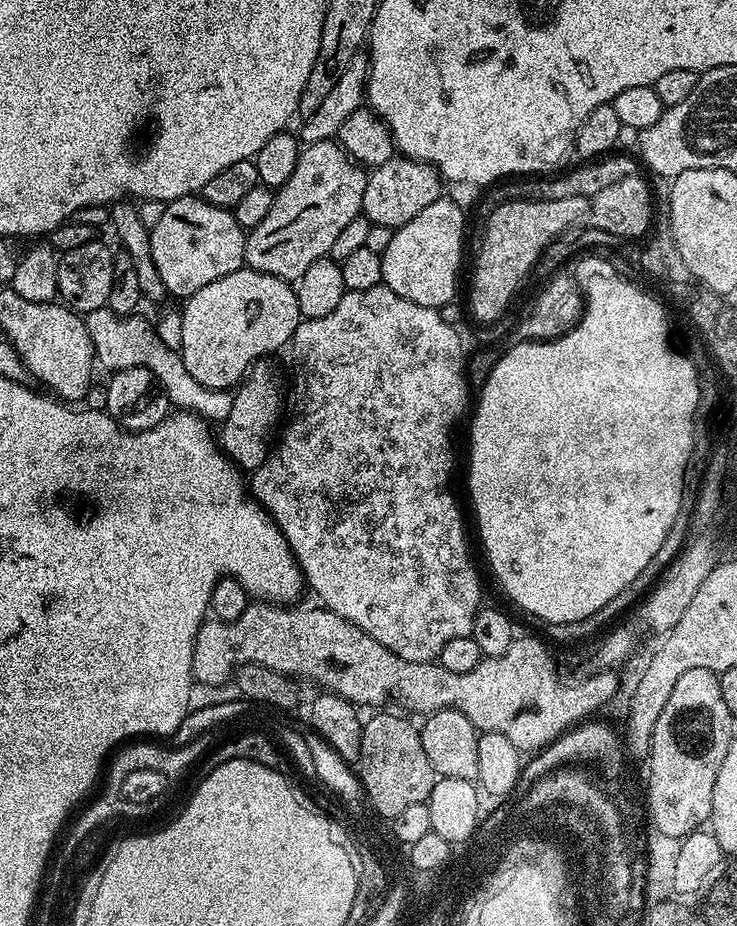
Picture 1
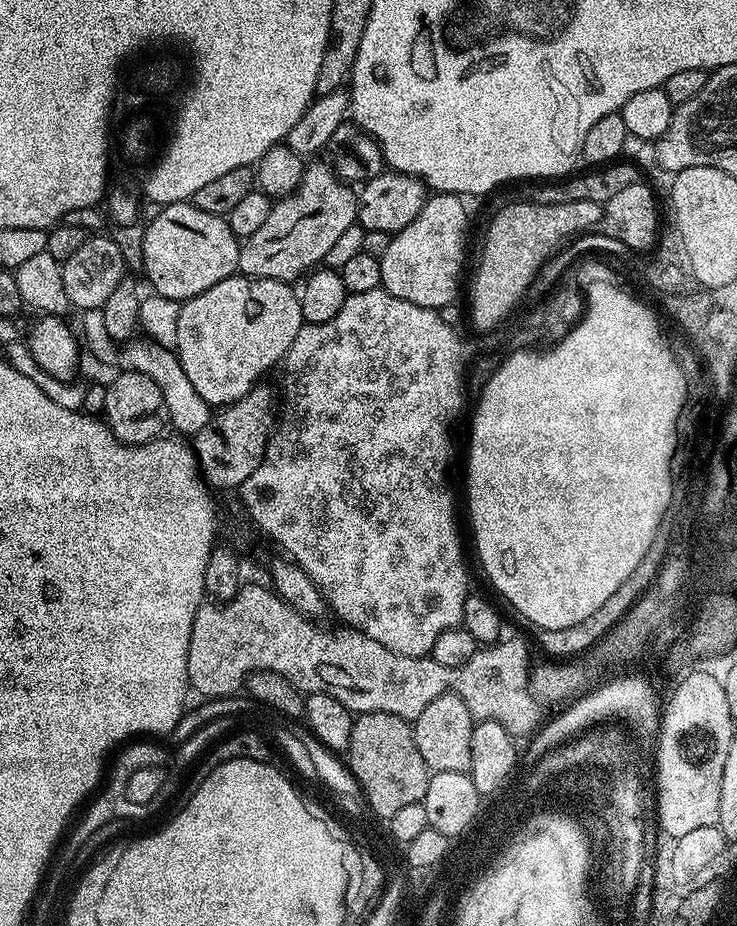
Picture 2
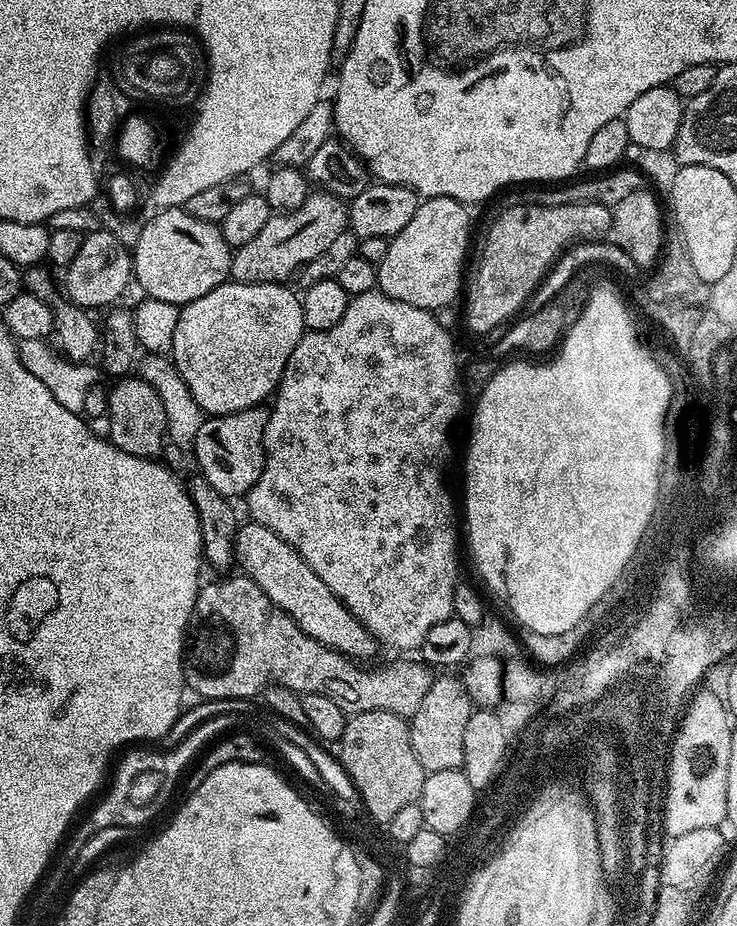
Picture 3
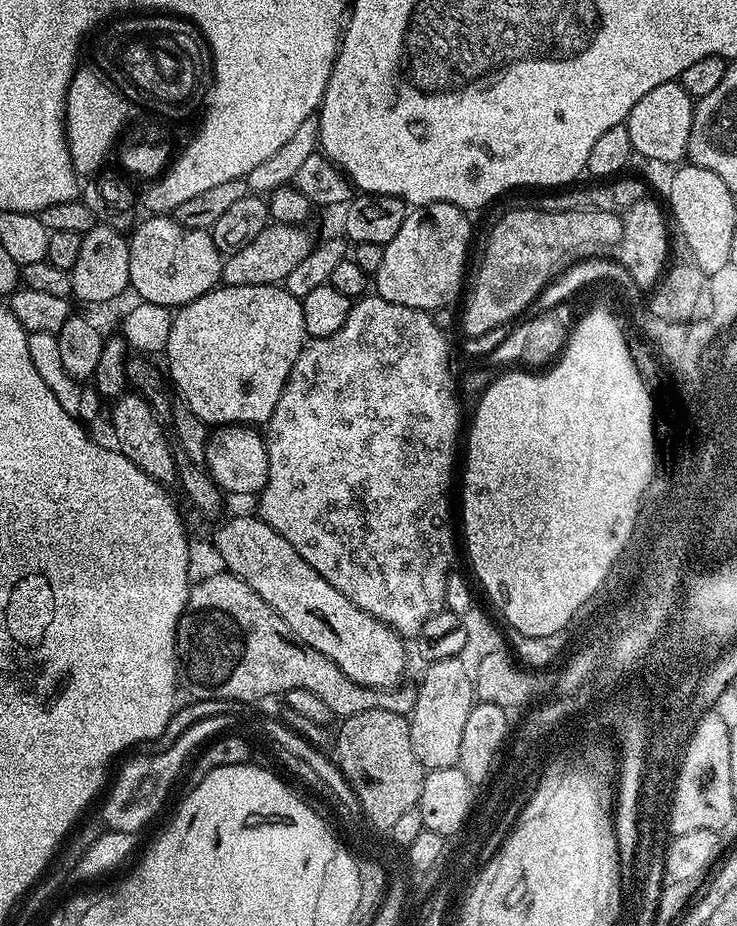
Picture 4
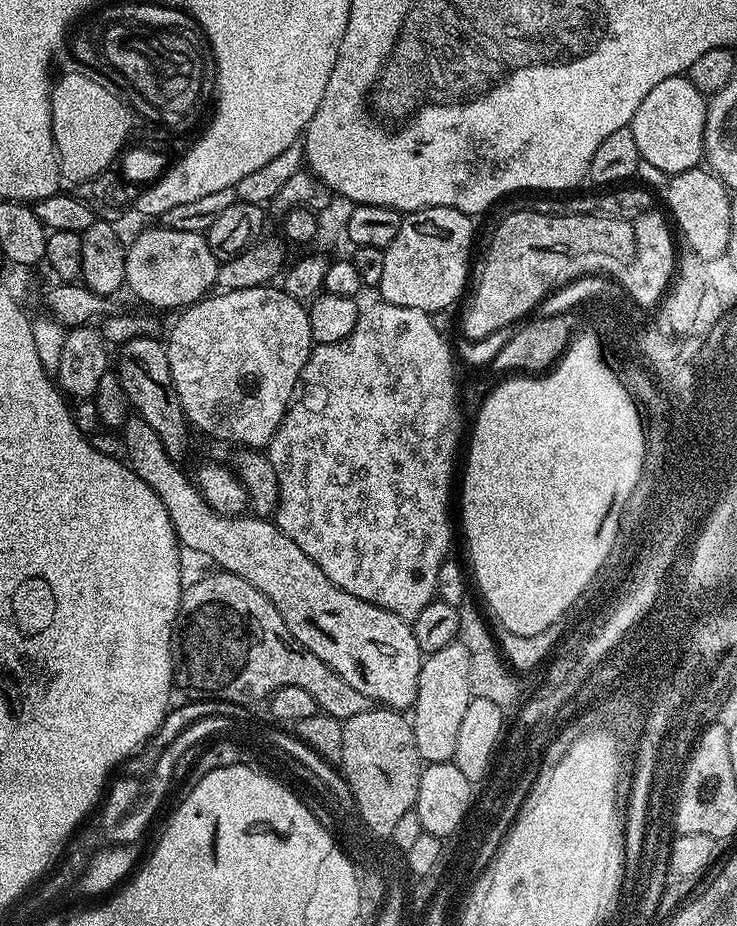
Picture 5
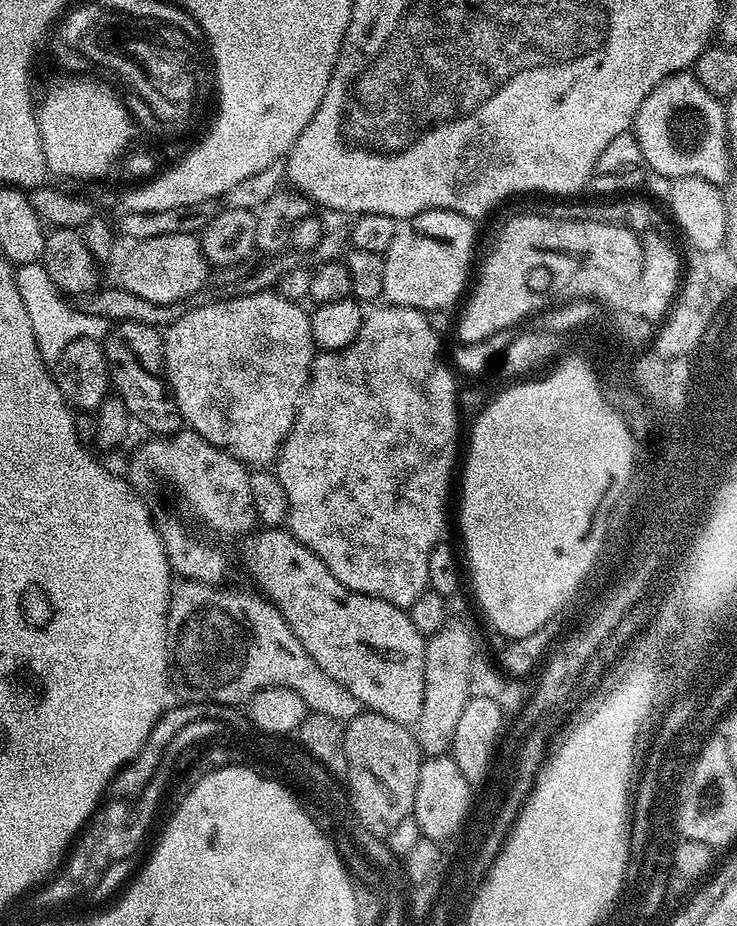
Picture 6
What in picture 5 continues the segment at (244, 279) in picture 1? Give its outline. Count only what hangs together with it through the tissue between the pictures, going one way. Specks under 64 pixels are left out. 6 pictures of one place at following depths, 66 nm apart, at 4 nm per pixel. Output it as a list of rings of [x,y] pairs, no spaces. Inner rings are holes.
[[[265,286],[234,291],[220,290],[216,294],[217,296],[215,294],[209,294],[204,299],[188,305],[187,308],[183,309],[177,315],[180,317],[177,318],[176,325],[173,326],[168,340],[166,339],[172,381],[178,390],[178,398],[182,402],[184,415],[187,416],[188,423],[193,429],[201,428],[206,435],[213,436],[216,440],[225,440],[228,444],[236,444],[235,446],[239,446],[240,448],[264,450],[267,449],[268,444],[274,438],[274,434],[278,430],[282,418],[288,412],[288,405],[292,403],[298,391],[300,375],[314,347],[312,335],[310,334],[308,309],[301,301],[290,298],[290,294],[286,294],[283,287],[280,286]]]

